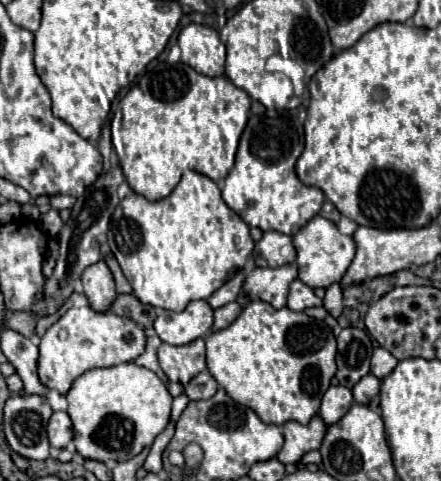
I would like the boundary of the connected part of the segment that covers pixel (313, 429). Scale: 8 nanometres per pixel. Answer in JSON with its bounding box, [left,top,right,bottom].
[277,414,327,464]

